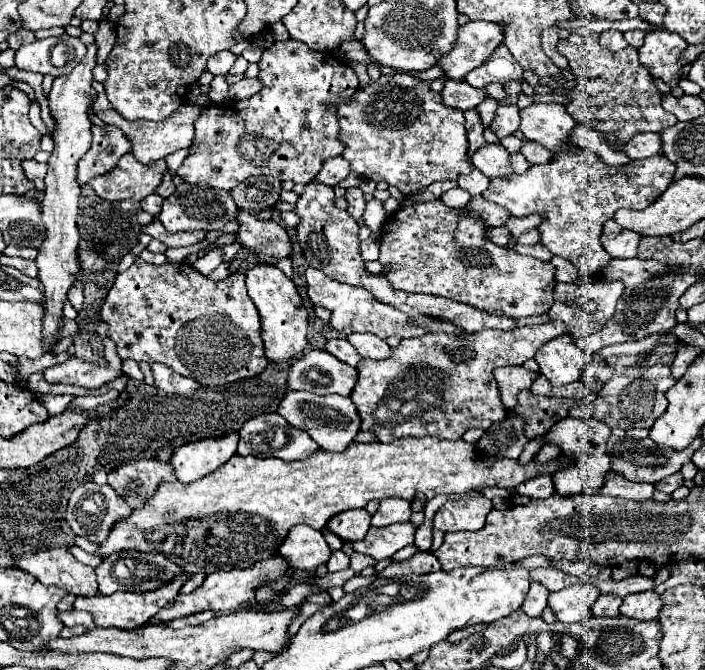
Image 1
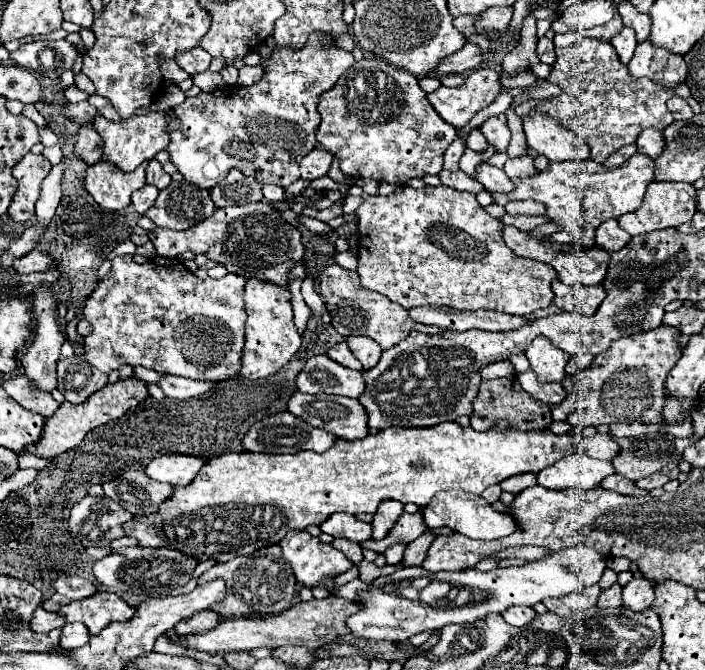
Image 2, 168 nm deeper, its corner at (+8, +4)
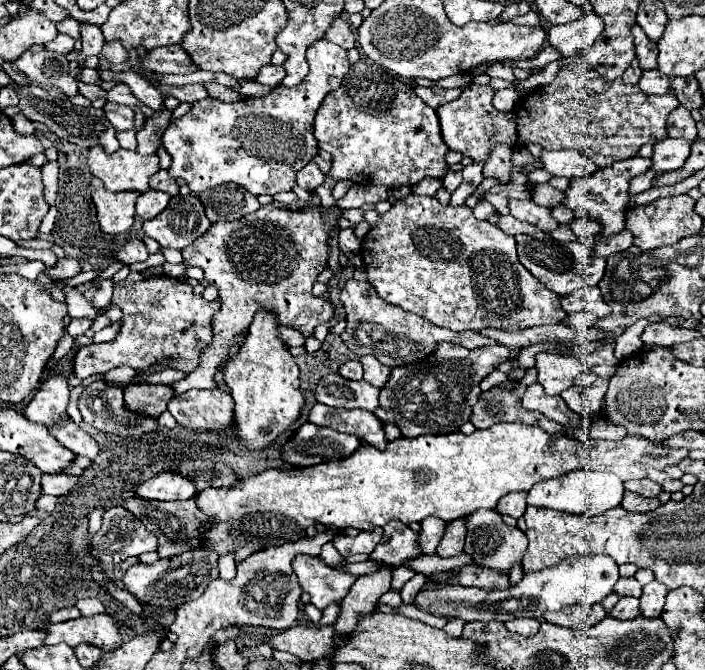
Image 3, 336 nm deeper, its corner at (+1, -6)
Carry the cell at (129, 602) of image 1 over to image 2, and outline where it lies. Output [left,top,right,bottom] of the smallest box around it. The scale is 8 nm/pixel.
[62,592,134,634]

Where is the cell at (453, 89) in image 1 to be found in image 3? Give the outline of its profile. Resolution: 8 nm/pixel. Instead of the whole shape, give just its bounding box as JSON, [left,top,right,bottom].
[437,60,679,168]

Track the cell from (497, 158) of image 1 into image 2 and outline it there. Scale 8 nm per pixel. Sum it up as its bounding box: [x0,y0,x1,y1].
[476,160,514,192]

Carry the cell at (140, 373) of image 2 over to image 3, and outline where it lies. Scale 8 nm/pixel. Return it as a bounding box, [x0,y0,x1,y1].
[173,206,341,394]

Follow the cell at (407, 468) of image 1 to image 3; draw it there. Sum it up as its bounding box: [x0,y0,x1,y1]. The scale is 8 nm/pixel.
[195,422,687,560]

